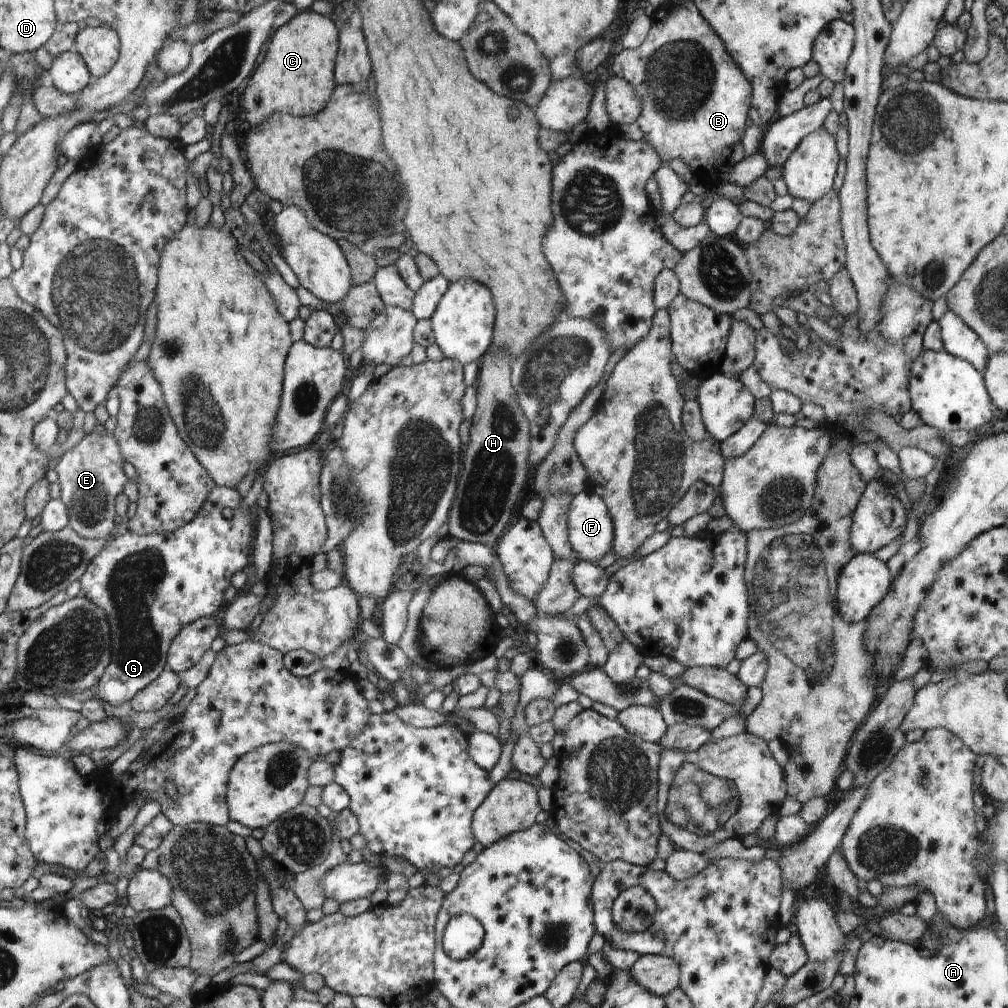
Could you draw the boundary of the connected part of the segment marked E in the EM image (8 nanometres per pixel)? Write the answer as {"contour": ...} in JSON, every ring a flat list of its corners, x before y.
{"contour":[[95,431,86,435,82,442,69,450,57,461,56,471,59,473,59,483,63,489,62,499,69,506,71,526,86,539,108,539,116,531,117,500,124,493,128,476,124,472,124,461,120,441,112,432,104,435]]}

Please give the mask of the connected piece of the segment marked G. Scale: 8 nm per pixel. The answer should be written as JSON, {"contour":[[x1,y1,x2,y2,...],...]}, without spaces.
{"contour":[[220,487,212,492,210,499,205,503,205,508,200,512,200,515,189,526,182,528,174,533,159,533,154,535,140,535,128,531,124,535,114,537,105,550,90,564,88,572,81,579,83,586,82,594,92,600,94,604,100,605,102,609,109,614,110,625,113,630,113,664,110,664,108,671,102,678,101,684,93,689,93,692,103,701,111,703,114,706,120,706,125,702,131,702,143,690,150,687,156,680,161,679,162,674,169,668,169,655,173,648,174,642,181,636,184,627,193,624,194,621,202,618,216,617,216,611,223,610,224,600,226,600,226,590,232,586,232,576,236,570,242,570,248,564,250,558,250,544,254,540,254,522,250,516,249,509,246,511,241,508,242,496,238,494,238,490,234,488]]}

